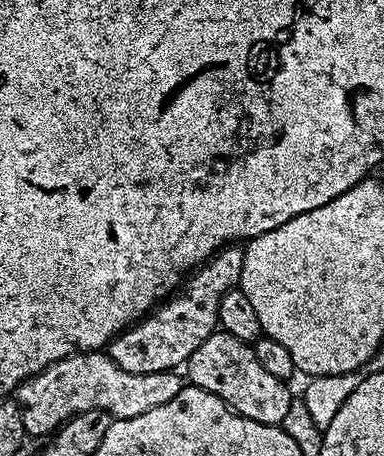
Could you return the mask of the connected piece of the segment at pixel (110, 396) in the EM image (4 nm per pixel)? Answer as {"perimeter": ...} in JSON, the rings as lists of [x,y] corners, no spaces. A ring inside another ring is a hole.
{"perimeter":[[[79,352],[64,360],[56,360],[56,364],[44,368],[44,372],[21,382],[16,391],[16,401],[27,435],[31,439],[45,439],[80,412],[103,410],[114,420],[144,416],[144,412],[168,404],[172,396],[182,391],[183,385],[183,375],[172,370],[143,374],[124,372],[124,368],[111,360],[109,353]]]}

